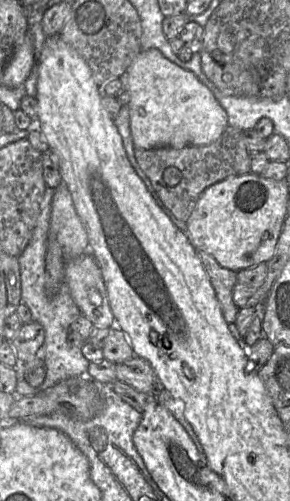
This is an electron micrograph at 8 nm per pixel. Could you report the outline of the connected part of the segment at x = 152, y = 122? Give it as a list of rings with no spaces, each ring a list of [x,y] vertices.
[[[158,49],[141,50],[119,78],[130,95],[130,130],[136,148],[206,146],[228,126],[228,115],[211,91],[194,73],[171,62]]]

